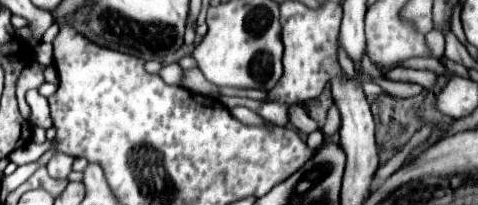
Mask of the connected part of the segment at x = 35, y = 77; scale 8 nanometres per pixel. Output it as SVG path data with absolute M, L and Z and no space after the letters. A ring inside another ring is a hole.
M32 61L28 67L24 67L24 71L20 73L18 81L16 81L16 97L18 97L18 105L20 105L20 113L24 117L30 117L30 107L26 103L26 91L28 89L38 89L44 83L44 75L42 75L44 65Z

